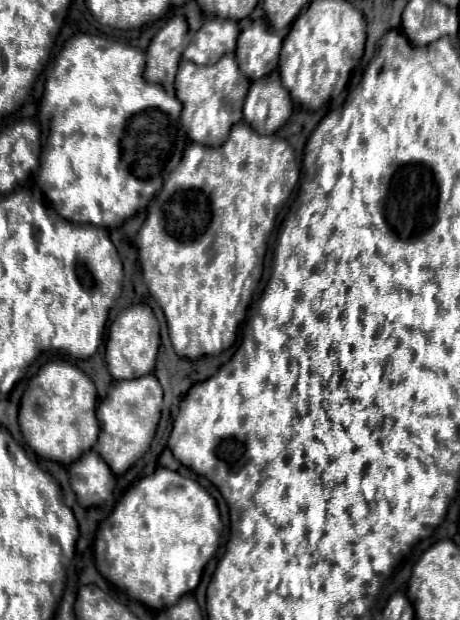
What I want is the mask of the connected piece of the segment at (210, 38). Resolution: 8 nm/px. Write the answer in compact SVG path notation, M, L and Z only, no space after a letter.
M231 19L205 21L195 33L189 47L183 51L183 59L197 65L213 65L223 55L235 51L235 41L239 37L239 25Z

